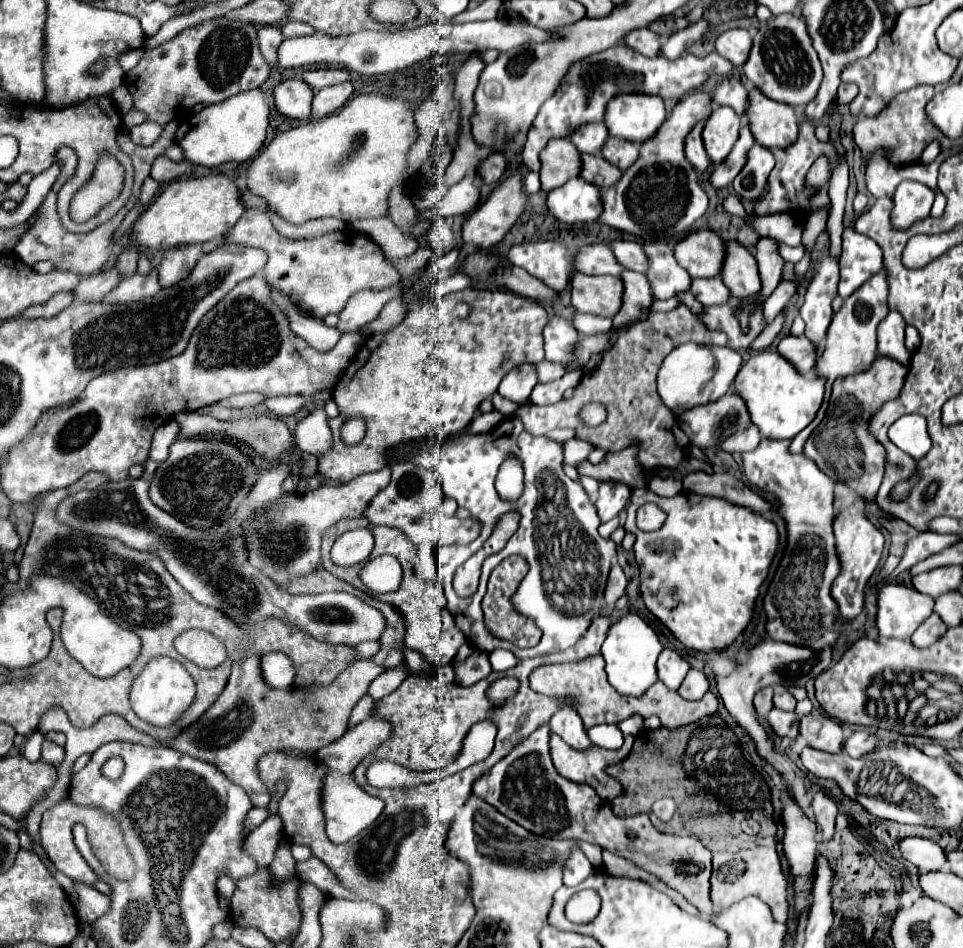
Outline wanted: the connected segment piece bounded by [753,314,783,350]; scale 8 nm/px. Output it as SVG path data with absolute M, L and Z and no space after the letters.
M779 314L759 336L757 336L757 340L753 342L753 348L755 350L763 350L763 348L767 348L771 342L773 342L773 338L779 334L779 330L781 330L781 324L783 324L783 314Z

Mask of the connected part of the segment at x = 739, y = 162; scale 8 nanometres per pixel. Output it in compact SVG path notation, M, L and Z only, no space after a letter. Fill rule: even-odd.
M745 116L745 118L741 118L741 136L739 136L735 148L721 164L715 164L715 170L711 174L711 184L717 190L729 186L733 182L733 178L741 172L741 166L745 166L745 158L747 158L749 150L753 148L753 144L755 144L755 138L749 130L749 122Z

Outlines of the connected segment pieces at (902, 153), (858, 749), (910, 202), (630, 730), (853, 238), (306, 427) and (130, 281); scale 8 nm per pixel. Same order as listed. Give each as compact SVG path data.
M917 86L915 90L907 90L895 96L893 104L889 104L889 108L877 116L877 118L863 118L857 120L855 128L853 128L853 138L855 144L861 150L861 158L863 164L867 164L873 154L877 150L883 150L883 156L889 160L889 164L893 166L905 166L911 162L917 162L925 150L925 146L931 140L937 140L937 130L933 128L933 124L927 120L923 106L935 96L935 92L939 92L943 86Z
M859 730L859 732L853 732L847 740L845 740L845 752L853 758L861 758L873 750L877 750L879 746L879 738L875 734L869 734L865 730Z
M905 180L897 186L893 194L891 224L897 230L907 230L913 222L925 220L929 216L935 192L921 182Z
M634 715L617 723L616 726L624 735L637 736L644 729L644 719L639 715Z
M855 228L843 230L841 252L841 282L839 296L849 298L863 282L877 274L883 266L883 252L875 240L865 234L857 234Z
M317 402L315 408L309 412L303 422L297 424L295 430L295 444L309 454L323 454L325 450L331 448L331 430L327 426L327 414L325 414L325 404Z
M151 270L149 276L135 274L131 278L121 280L117 284L117 288L113 288L113 292L109 292L101 302L105 302L105 304L131 304L131 302L139 302L141 298L155 296L159 290L161 290L161 286L157 282L157 270Z

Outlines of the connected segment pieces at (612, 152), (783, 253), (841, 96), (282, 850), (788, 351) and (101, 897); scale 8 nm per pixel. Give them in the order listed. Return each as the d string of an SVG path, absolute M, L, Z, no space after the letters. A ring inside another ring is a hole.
M611 136L603 148L603 158L619 170L627 170L639 158L639 144Z
M779 242L777 244L777 250L779 250L779 256L783 258L783 260L787 260L787 262L799 262L801 258L803 258L803 246L797 246L797 248L793 248L793 246L787 246L787 244L783 244L783 242Z
M841 83L837 90L838 105L848 104L858 94L858 88L855 84Z
M279 842L275 852L275 860L269 866L277 880L289 880L295 876L295 860L291 856L290 846L288 843Z
M785 336L777 348L779 354L793 362L801 374L815 372L817 348L813 346L813 342L809 342L807 336Z
M75 882L75 890L79 896L77 912L83 922L93 924L93 920L97 920L109 912L109 896L105 896L105 894L97 892L93 886L85 886L81 882Z

